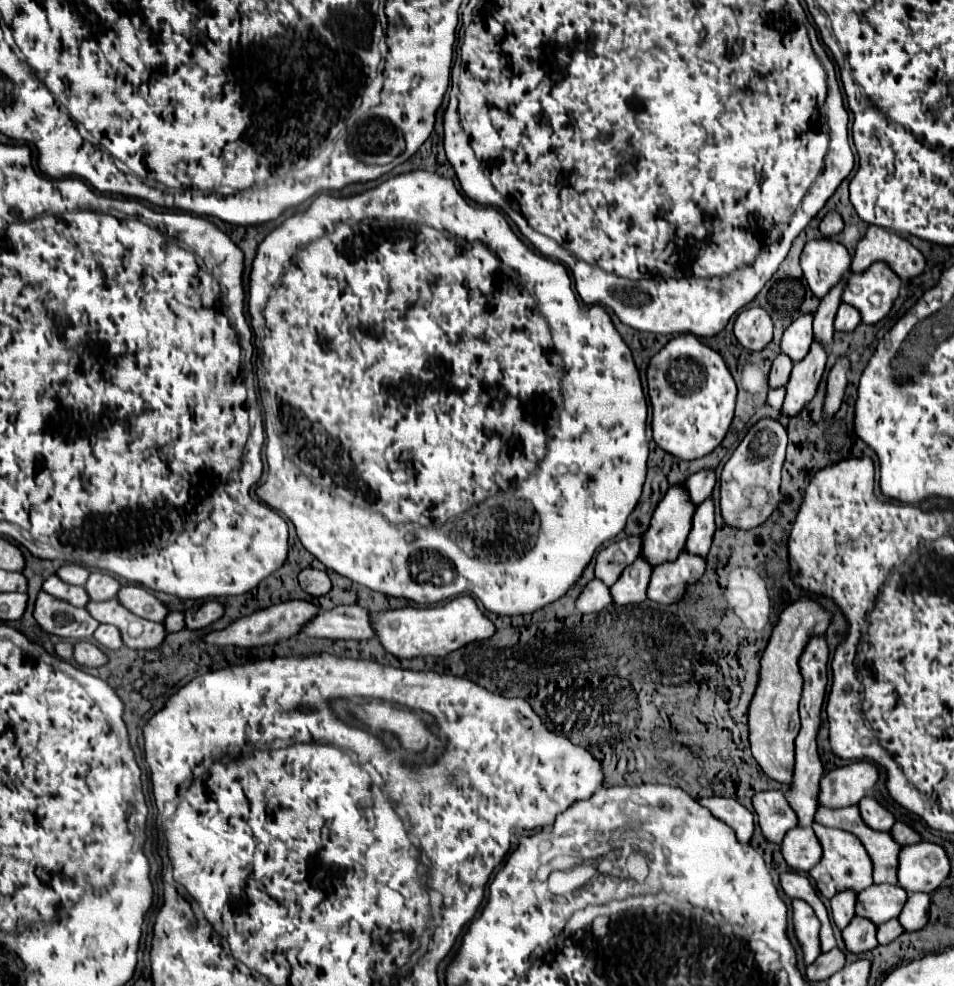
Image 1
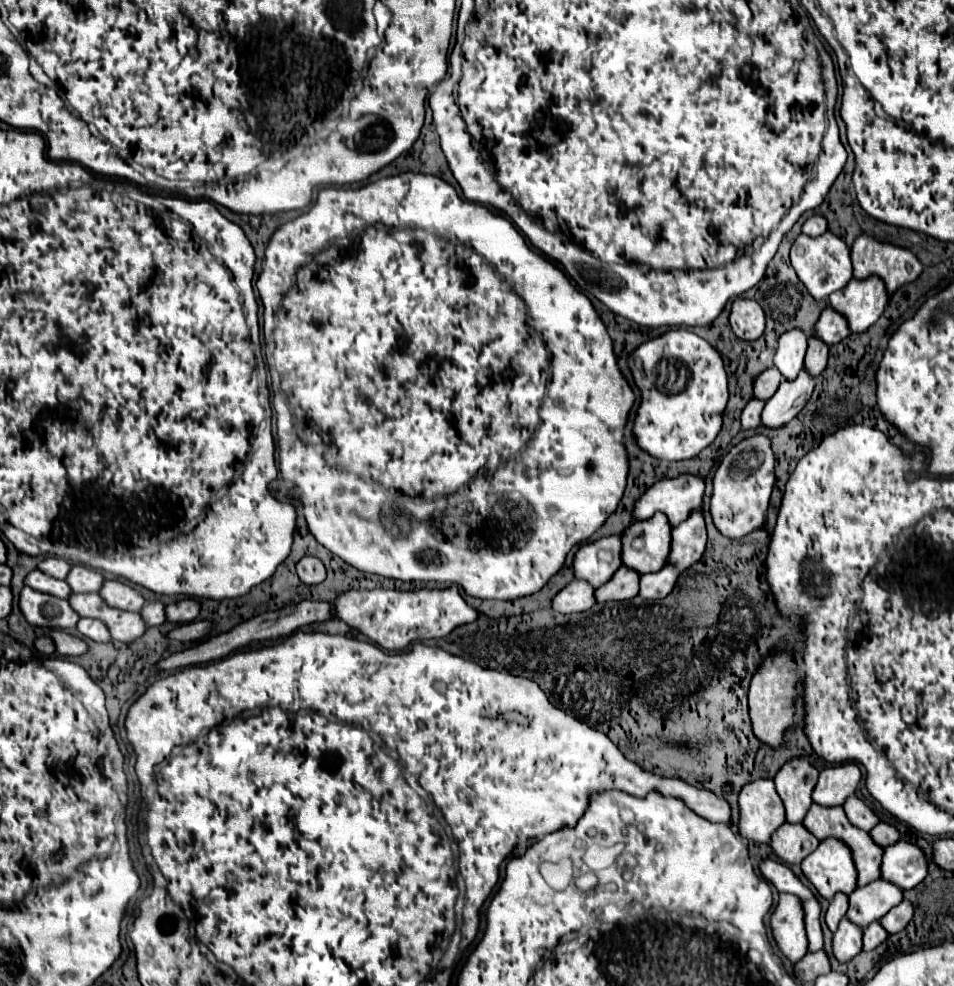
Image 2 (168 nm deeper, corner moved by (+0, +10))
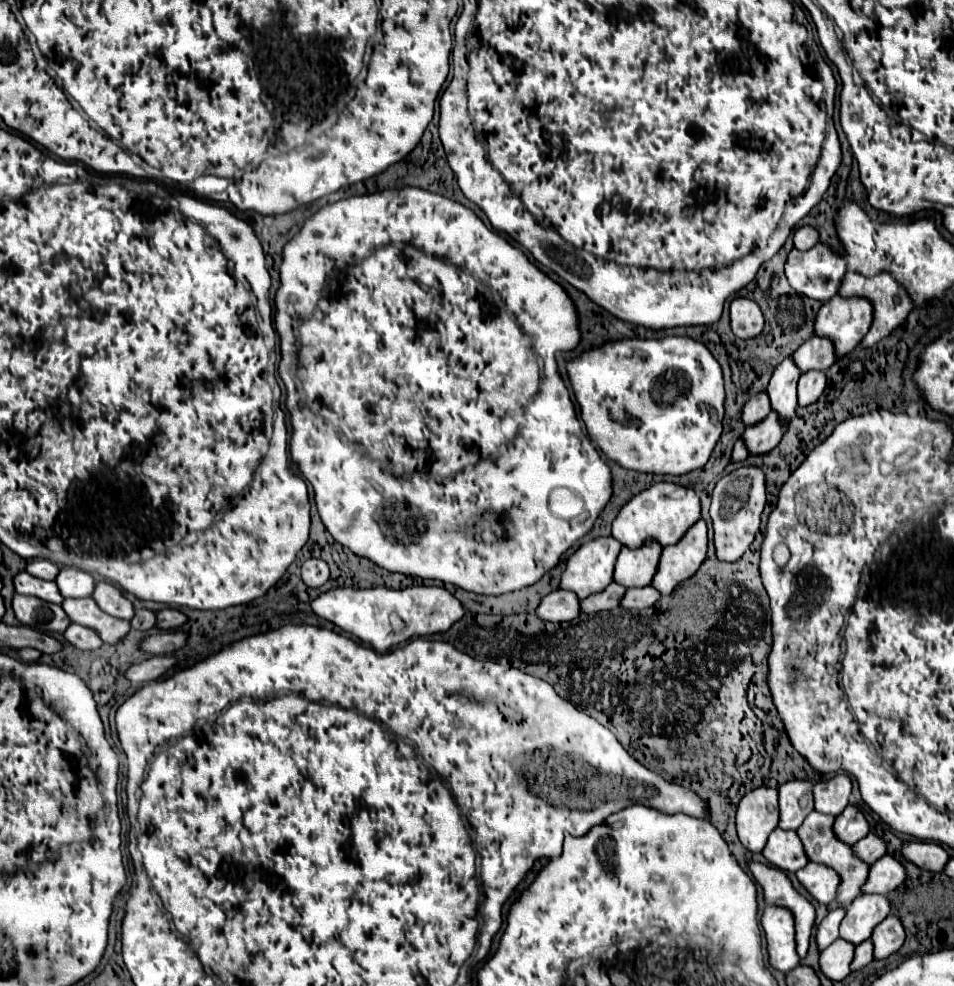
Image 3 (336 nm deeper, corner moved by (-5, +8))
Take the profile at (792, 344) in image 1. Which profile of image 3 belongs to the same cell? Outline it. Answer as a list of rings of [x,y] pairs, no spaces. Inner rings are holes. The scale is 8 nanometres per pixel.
[[[791,358],[783,360],[771,376],[771,382],[767,386],[767,394],[771,400],[771,410],[777,414],[779,422],[787,426],[795,418],[795,396],[797,396],[797,380],[799,372],[795,372],[795,366],[791,364]]]

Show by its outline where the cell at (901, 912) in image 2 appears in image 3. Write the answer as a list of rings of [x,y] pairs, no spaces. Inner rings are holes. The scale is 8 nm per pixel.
[[[887,916],[879,926],[875,926],[871,942],[873,942],[873,960],[885,960],[895,954],[905,940],[903,926],[897,916]]]

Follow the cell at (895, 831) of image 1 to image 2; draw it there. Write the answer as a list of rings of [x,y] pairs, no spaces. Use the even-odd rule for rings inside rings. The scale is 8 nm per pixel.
[[[880,822],[880,824],[876,824],[876,826],[870,830],[870,836],[874,838],[874,842],[878,842],[878,844],[884,846],[884,848],[900,840],[900,832],[898,832],[898,828],[892,826],[892,824],[888,824],[888,822]]]

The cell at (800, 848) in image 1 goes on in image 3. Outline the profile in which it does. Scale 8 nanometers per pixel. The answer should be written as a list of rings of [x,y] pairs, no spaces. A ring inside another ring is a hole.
[[[773,830],[761,854],[767,858],[769,864],[783,872],[797,872],[807,864],[807,856],[803,856],[803,844],[799,844],[799,836],[793,830]]]

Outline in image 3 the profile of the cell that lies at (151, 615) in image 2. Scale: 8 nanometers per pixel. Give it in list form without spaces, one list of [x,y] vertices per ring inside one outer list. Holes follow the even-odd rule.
[[[141,608],[135,612],[133,620],[131,620],[131,628],[135,630],[151,630],[155,626],[155,612],[147,610],[147,608]]]

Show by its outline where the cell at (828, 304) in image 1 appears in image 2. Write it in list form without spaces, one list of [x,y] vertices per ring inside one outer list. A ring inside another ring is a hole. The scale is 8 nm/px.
[[[810,334],[804,366],[810,370],[810,374],[818,376],[826,368],[826,360],[828,360],[828,344],[822,342],[816,334]]]

